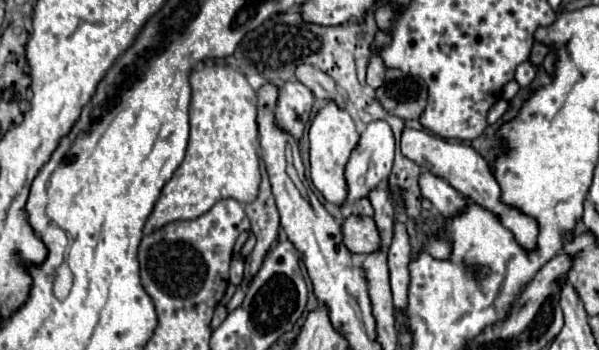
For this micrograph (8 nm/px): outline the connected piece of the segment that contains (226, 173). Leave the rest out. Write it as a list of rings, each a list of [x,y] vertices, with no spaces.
[[[228,65],[192,71],[190,87],[190,139],[186,157],[164,185],[144,225],[146,235],[172,221],[196,219],[220,199],[232,197],[240,203],[252,203],[258,197],[260,163],[256,153],[256,91],[240,71]]]

